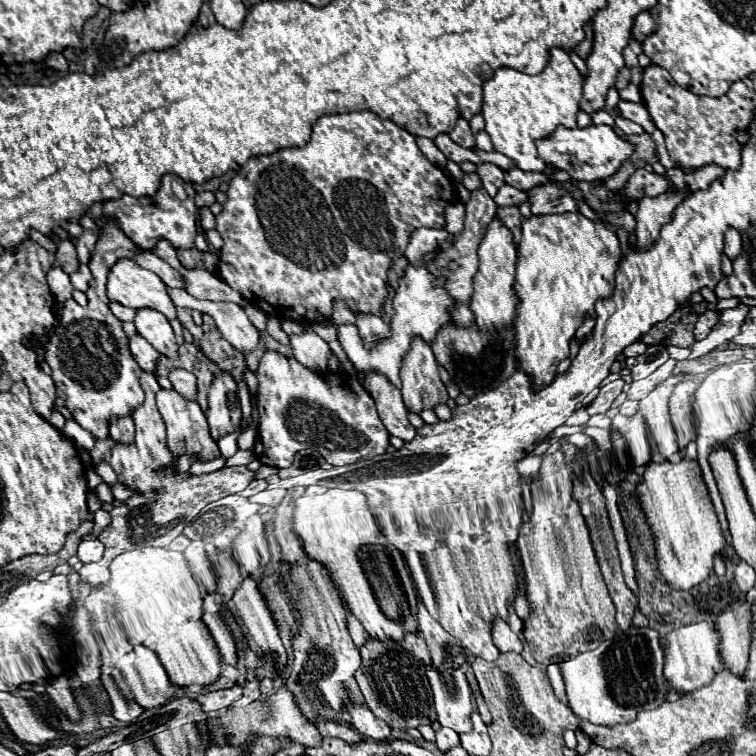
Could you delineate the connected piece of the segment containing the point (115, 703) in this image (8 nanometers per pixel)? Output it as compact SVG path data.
M102 675L100 677L108 697L110 697L110 703L112 703L112 715L118 719L118 721L124 721L124 723L134 723L140 715L142 715L142 707L134 701L126 701L122 699L122 695L118 695L118 689L114 687L114 681L108 677L108 675Z

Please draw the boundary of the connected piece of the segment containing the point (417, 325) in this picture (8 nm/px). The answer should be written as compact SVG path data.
M428 253L424 259L422 259L422 265L420 267L412 267L408 265L406 267L406 275L398 281L398 289L394 293L394 299L392 299L392 307L394 307L394 315L390 319L390 337L386 339L380 339L374 343L374 347L364 347L364 341L358 333L358 327L356 325L340 325L338 327L338 339L340 339L340 345L348 357L348 361L354 365L356 373L358 373L358 379L364 381L368 373L382 373L390 383L394 383L396 387L402 387L400 385L400 377L398 377L398 371L400 371L400 363L404 359L404 355L408 353L410 349L410 343L414 337L420 337L424 339L426 343L432 343L438 329L442 325L446 325L450 321L450 315L454 313L452 307L452 297L446 293L446 289L442 287L442 277L434 277L428 273L428 269L424 267L434 255Z

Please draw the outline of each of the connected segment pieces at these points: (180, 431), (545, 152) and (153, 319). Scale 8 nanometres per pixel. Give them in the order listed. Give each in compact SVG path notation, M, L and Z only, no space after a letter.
M160 389L156 393L156 405L158 405L158 411L160 411L164 423L166 423L166 433L168 433L166 443L168 443L168 449L172 451L172 455L176 455L176 457L196 455L198 461L210 461L210 459L220 457L218 445L210 439L210 429L208 429L208 423L206 423L206 415L196 401L184 399L174 389L172 391Z
M588 125L584 129L566 129L558 127L554 135L548 139L538 141L538 153L546 163L552 167L560 167L568 171L576 181L594 181L594 179L608 179L612 177L618 167L632 155L636 147L626 141L620 133L616 133L610 125Z
M138 309L134 325L136 325L138 333L156 351L160 351L162 355L166 355L168 359L176 359L178 357L178 345L176 345L172 327L170 327L168 319L162 313L150 311L150 309Z

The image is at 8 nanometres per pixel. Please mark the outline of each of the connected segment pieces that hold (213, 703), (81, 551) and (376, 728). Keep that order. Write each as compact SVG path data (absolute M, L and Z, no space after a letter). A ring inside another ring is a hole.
M230 687L230 689L222 689L222 691L212 691L212 693L200 695L198 703L202 705L202 711L210 713L210 711L218 711L218 709L230 707L240 697L242 697L242 689L240 687Z
M82 539L82 543L78 545L76 557L82 563L94 563L94 561L102 559L102 553L104 553L104 547L98 539Z
M364 705L354 707L354 711L352 711L352 727L366 739L388 741L392 737L392 729L386 723L382 723L378 717L374 717L374 713Z

